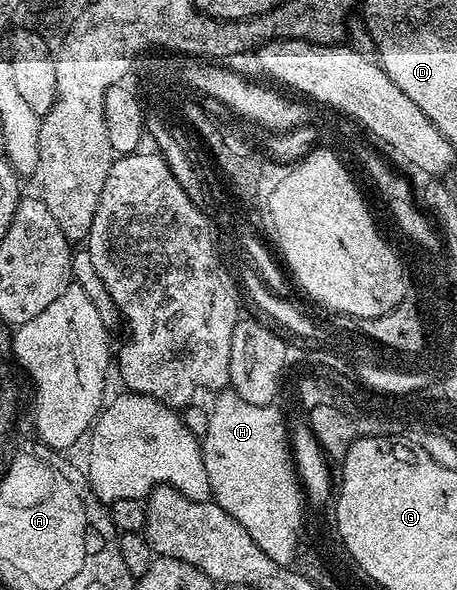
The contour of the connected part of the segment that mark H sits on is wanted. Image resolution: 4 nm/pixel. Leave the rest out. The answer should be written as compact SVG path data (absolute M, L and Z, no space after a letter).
M221 391L214 397L217 398L214 399L213 405L211 404L209 409L207 435L200 438L203 467L206 468L207 478L210 479L212 500L216 501L219 507L223 507L223 511L227 511L227 515L231 515L231 519L239 519L239 523L243 523L243 527L247 527L247 535L251 535L251 539L255 539L255 543L259 543L259 547L263 547L263 551L267 551L267 555L271 555L271 559L275 559L275 563L292 566L297 555L293 544L295 530L297 530L298 526L298 501L296 488L290 486L290 475L288 474L288 460L292 454L291 441L287 436L287 429L285 433L285 417L276 409L276 404L256 405L255 403L247 403L238 393L232 391Z

